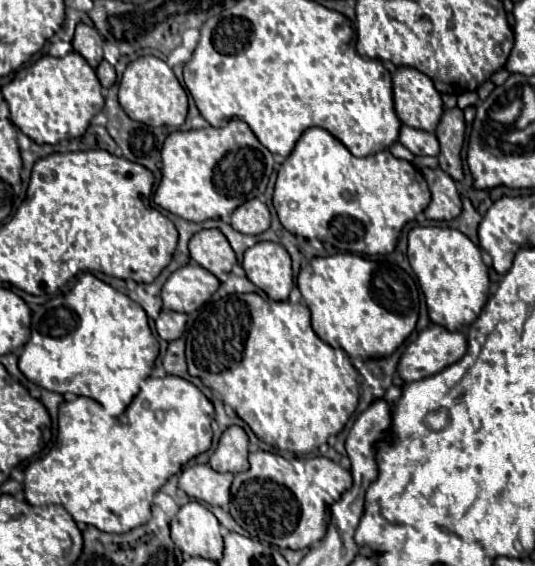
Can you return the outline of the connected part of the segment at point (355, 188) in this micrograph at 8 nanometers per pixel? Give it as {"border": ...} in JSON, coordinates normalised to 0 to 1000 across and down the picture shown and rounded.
{"border":[[[576,226],[564,233],[546,272],[527,286],[512,329],[512,367],[527,399],[542,413],[564,420],[594,420],[598,428],[617,431],[636,445],[662,445],[684,452],[729,449],[751,410],[751,399],[774,389],[778,378],[800,364],[800,357],[800,325],[785,300],[774,297],[766,286],[736,279],[725,265],[665,279],[606,226]]]}

